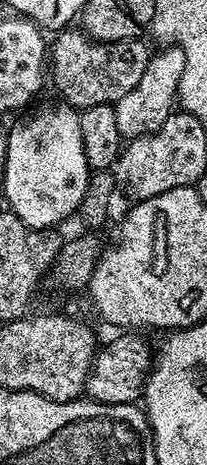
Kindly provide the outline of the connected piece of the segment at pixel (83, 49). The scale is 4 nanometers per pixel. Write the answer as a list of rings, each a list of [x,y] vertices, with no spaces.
[[[67,28],[57,35],[52,42],[52,49],[48,54],[48,62],[54,66],[54,82],[63,94],[65,101],[79,111],[87,110],[93,106],[113,106],[115,102],[124,100],[136,83],[144,76],[144,68],[148,68],[152,57],[152,50],[145,46],[145,41],[129,38],[123,42],[95,42],[89,34],[78,28]]]

